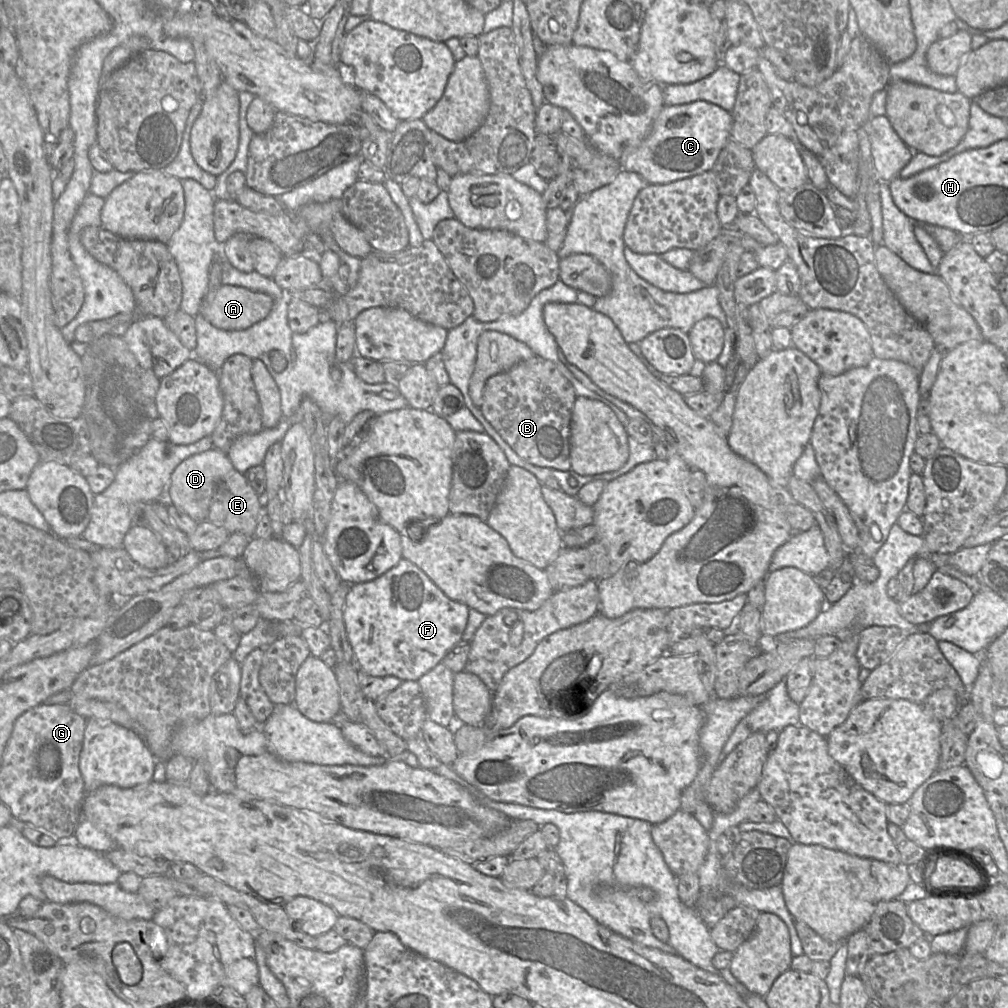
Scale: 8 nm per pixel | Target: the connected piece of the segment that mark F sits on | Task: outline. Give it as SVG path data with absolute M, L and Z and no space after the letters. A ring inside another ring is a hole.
M406 559L380 577L350 585L343 609L348 641L361 672L373 677L394 676L402 681L418 681L432 670L462 640L469 607L449 599L431 579Z

